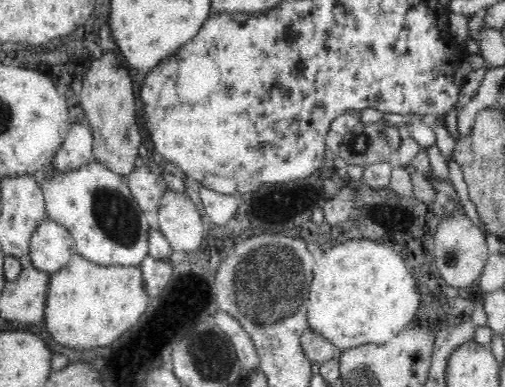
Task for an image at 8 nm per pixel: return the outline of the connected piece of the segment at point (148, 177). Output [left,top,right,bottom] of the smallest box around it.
[124,168,163,212]

